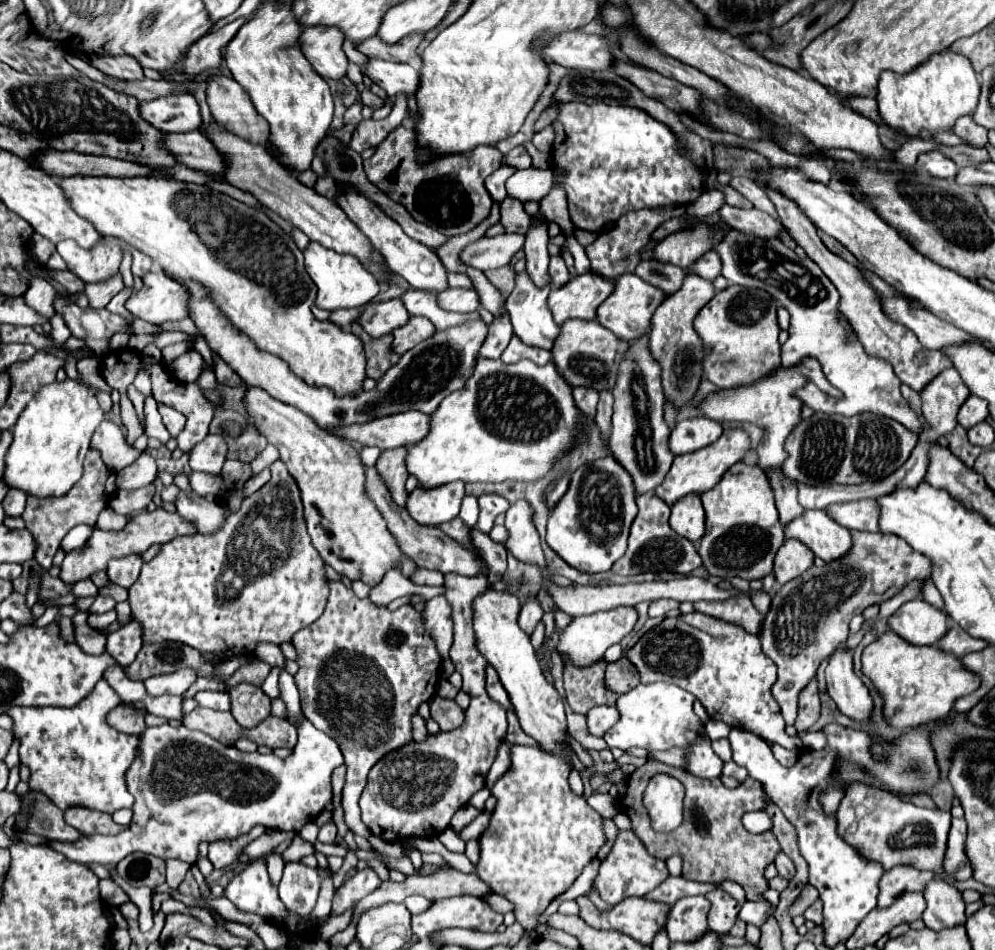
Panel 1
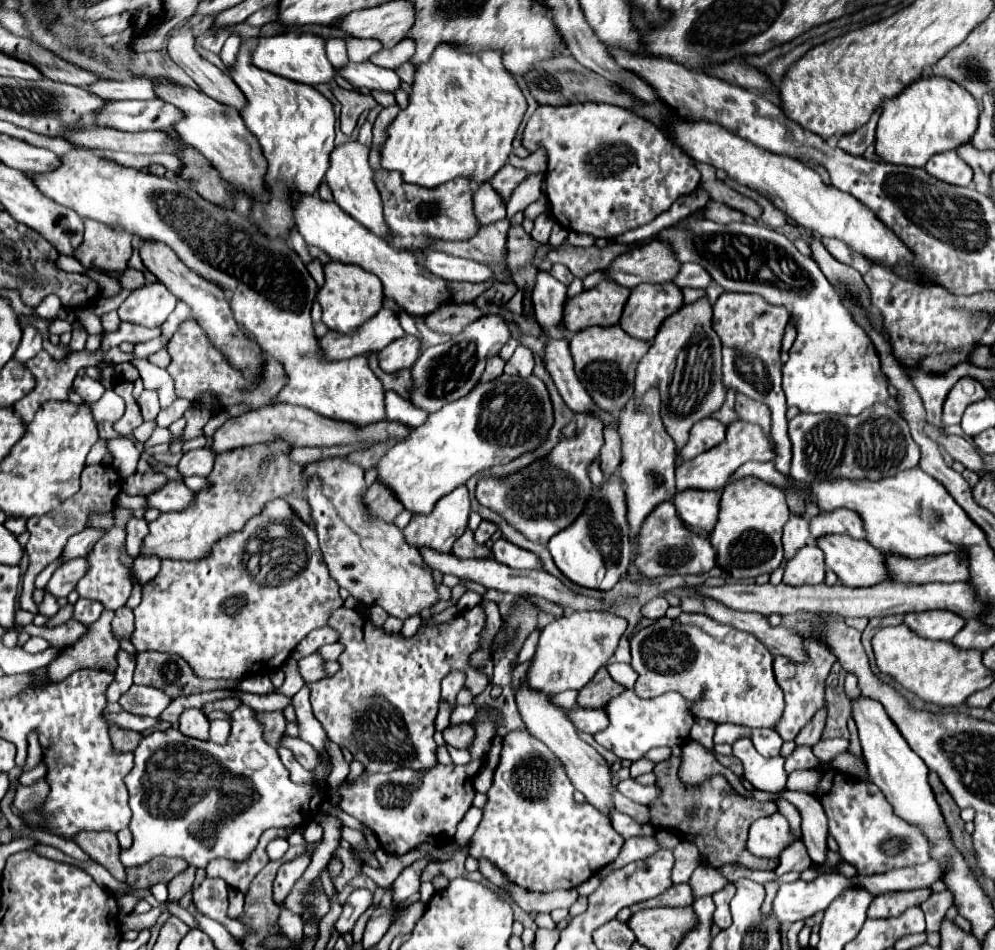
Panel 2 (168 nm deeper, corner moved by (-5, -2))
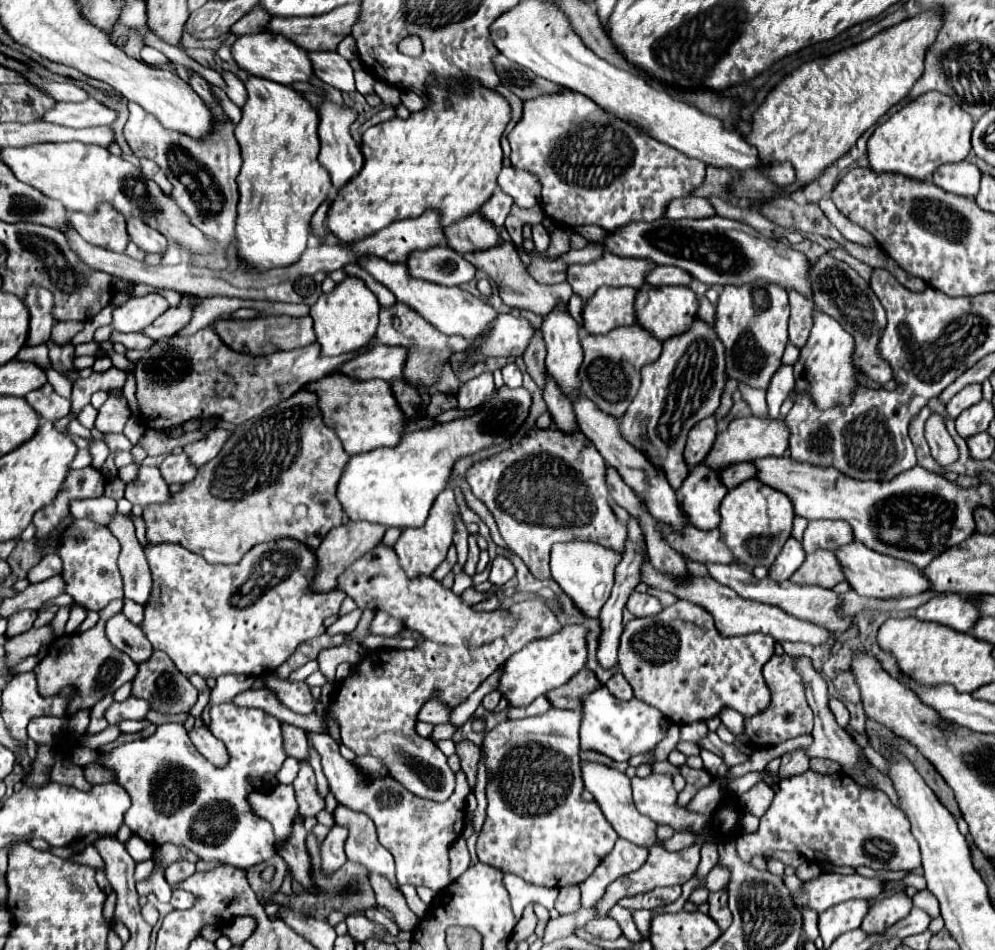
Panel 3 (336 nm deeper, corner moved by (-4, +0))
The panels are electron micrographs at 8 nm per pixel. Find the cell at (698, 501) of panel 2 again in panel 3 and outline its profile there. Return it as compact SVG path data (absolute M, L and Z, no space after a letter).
M696 465L676 491L682 513L698 529L714 529L720 523L720 501L728 493L718 473L706 465Z

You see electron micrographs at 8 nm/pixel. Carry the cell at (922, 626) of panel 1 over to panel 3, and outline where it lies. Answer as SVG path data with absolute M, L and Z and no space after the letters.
M940 595L920 605L914 611L914 617L920 621L942 623L954 631L970 631L978 619L978 609L964 595Z

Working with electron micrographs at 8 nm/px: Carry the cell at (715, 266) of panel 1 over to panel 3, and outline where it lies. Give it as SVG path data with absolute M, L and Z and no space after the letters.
M658 267L646 277L646 283L654 285L654 287L662 287L662 285L684 285L684 287L688 287L692 283L692 277L690 277L690 273L686 273L678 267Z

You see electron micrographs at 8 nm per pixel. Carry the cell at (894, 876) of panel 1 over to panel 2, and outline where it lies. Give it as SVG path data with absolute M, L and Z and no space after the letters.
M913 889L913 891L897 891L887 895L877 895L867 911L869 919L889 919L901 915L909 907L917 907L927 899L929 889Z

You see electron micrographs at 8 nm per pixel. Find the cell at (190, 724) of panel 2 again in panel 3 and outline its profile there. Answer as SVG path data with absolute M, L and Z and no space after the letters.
M194 725L192 731L188 733L188 737L192 739L192 743L196 745L196 749L210 761L214 763L216 767L222 767L228 763L228 753L226 753L226 747L222 745L220 739L216 739L208 727L204 725Z

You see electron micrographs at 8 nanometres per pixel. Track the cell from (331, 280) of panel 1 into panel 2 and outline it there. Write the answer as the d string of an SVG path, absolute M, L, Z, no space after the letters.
M337 261L325 265L323 271L325 271L325 285L317 293L317 301L323 309L321 321L331 331L339 331L345 335L355 333L367 319L371 319L373 315L379 313L379 309L383 305L383 287L375 275L363 271L361 267L343 265Z

